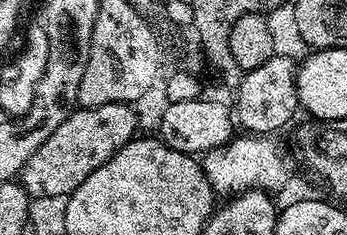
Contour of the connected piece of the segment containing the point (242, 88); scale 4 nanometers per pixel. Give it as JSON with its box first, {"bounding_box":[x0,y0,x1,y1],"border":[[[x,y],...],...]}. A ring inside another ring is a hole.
{"bounding_box":[233,54,300,134],"border":[[[276,54],[257,66],[257,70],[243,73],[237,87],[234,89],[235,102],[233,101],[234,119],[238,127],[247,134],[276,134],[291,119],[295,112],[300,111],[299,95],[295,85],[296,61],[291,61],[283,54]]]}

